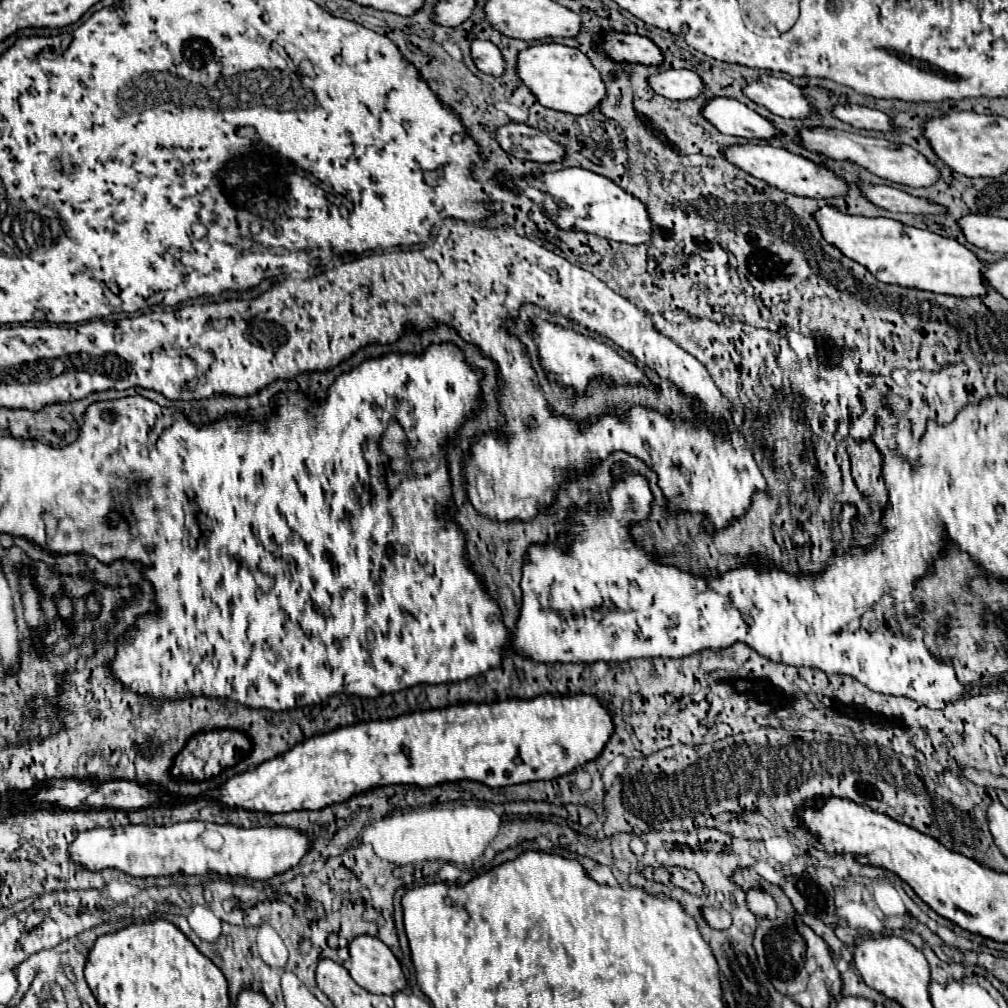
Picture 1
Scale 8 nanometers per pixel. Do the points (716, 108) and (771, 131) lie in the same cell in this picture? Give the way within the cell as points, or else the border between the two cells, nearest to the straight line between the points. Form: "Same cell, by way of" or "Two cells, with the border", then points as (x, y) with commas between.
Same cell, by way of (744, 119)

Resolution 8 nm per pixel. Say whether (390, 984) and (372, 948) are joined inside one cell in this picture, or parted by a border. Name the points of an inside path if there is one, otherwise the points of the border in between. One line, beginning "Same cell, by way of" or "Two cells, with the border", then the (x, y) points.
Same cell, by way of (381, 965)

